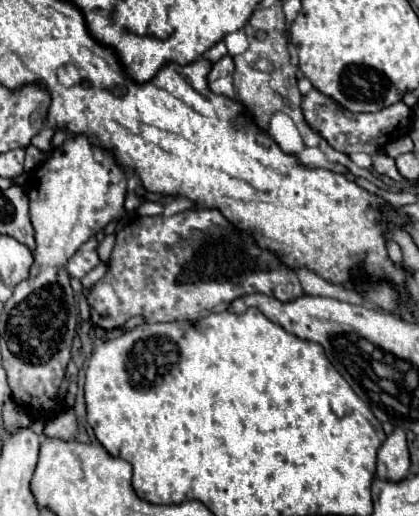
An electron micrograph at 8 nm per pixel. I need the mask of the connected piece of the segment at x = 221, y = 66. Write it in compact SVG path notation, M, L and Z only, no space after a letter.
M225 55L223 59L219 59L219 61L213 65L213 69L211 69L211 73L209 73L209 81L215 81L217 77L225 77L225 75L229 75L229 73L233 73L233 71L235 71L233 57L231 57L231 55Z

